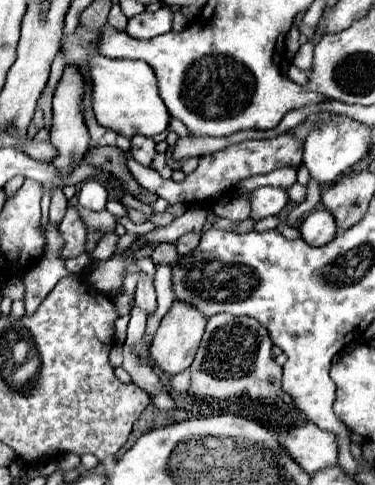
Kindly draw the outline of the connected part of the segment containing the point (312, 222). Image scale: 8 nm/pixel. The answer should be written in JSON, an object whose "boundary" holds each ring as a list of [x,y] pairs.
{"boundary":[[[314,210],[302,220],[298,230],[304,242],[308,242],[310,246],[322,246],[336,236],[338,228],[334,226],[334,218],[330,218],[326,210]]]}

